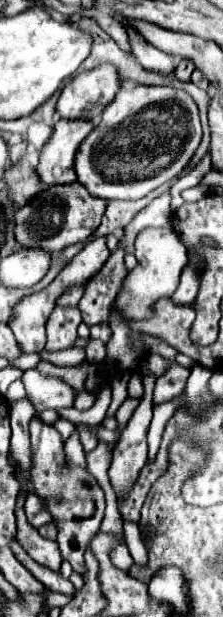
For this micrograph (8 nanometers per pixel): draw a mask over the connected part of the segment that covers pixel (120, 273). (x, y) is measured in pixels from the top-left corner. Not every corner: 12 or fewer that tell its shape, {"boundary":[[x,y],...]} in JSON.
{"boundary":[[123,248],[85,284],[79,302],[89,326],[109,320],[127,276]]}

